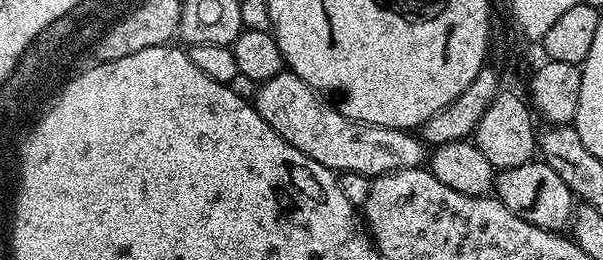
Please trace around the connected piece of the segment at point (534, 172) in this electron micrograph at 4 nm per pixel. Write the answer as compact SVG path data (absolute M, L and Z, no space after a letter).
M530 161L523 165L515 165L506 171L497 171L495 175L495 197L511 213L523 217L523 221L531 221L531 225L539 225L548 231L564 232L570 226L575 214L575 196L573 190L543 161Z

